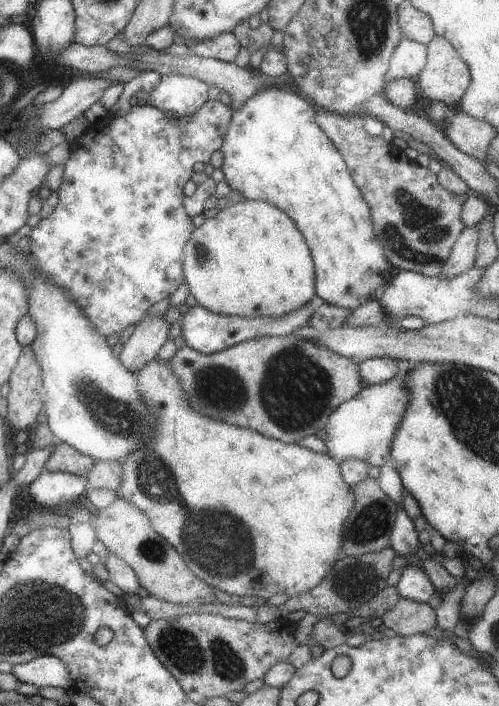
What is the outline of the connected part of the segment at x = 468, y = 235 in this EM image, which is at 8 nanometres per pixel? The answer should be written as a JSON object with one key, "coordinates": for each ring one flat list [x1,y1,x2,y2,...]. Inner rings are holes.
{"coordinates":[[475,225,463,227,451,246,447,258,443,260,439,277,454,277,474,264,474,251,477,246,478,228]]}

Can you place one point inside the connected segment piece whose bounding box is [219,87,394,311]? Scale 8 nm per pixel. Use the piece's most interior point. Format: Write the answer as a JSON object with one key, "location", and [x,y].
{"location":[272,151]}

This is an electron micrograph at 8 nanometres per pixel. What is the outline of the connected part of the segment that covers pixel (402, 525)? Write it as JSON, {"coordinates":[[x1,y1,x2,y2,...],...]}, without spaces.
{"coordinates":[[396,506,394,524,390,530,388,546,399,557,415,554,417,558,422,554,417,541,417,534,418,532,413,527,413,520,407,517,402,508]]}

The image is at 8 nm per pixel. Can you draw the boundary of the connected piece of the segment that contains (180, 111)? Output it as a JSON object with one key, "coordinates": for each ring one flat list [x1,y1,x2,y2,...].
{"coordinates":[[163,75,160,82,147,93,145,103,165,111,172,117,194,113,207,98,208,84,185,75]]}

